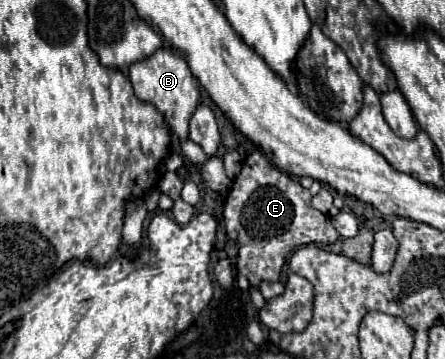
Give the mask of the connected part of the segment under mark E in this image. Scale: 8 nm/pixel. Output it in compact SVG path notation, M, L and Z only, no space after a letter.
M252 151L234 179L230 197L224 207L224 223L228 237L238 245L236 269L252 287L260 281L278 281L286 255L300 245L330 245L338 241L338 233L328 215L312 207L312 195L292 175L278 169L262 151Z

